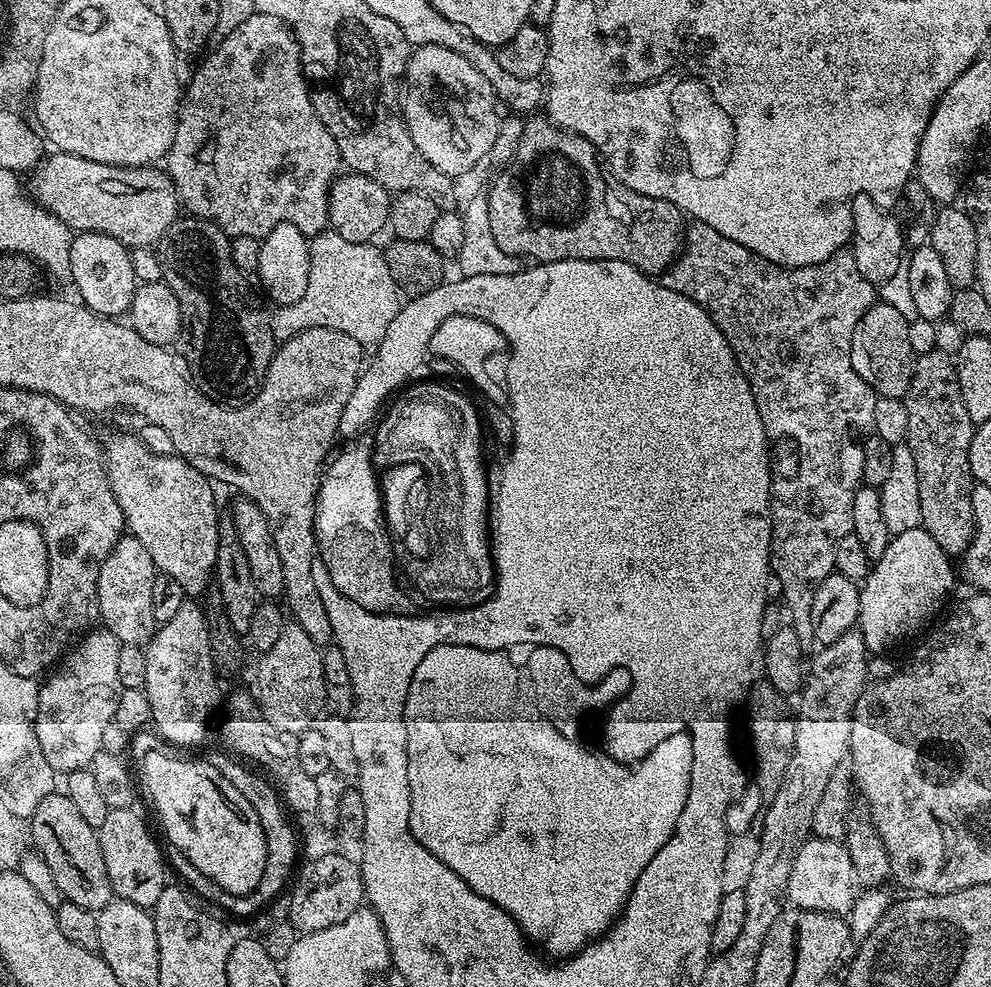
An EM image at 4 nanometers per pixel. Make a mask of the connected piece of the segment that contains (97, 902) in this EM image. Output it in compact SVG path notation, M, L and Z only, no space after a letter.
M54 790L42 798L30 818L30 840L36 843L35 851L49 866L64 900L97 913L114 899L110 874L106 874L106 858L102 858L100 833L83 820L63 791Z

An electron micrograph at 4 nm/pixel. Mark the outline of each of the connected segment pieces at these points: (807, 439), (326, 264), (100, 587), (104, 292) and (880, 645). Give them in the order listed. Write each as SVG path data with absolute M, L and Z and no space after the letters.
M692 220L687 225L680 255L676 257L676 261L672 264L671 268L663 273L662 282L670 290L674 290L686 298L690 298L698 306L702 306L708 311L710 318L716 323L718 330L722 330L726 342L731 346L738 366L743 370L744 377L748 380L750 390L754 394L754 402L758 406L758 414L762 414L762 426L768 435L770 463L772 466L772 499L774 503L772 506L772 558L770 561L770 572L774 577L775 583L776 580L780 583L780 592L784 595L784 600L782 599L783 607L786 609L787 615L795 627L801 644L805 646L811 645L814 640L811 626L811 607L814 601L814 594L818 590L822 580L836 571L834 550L838 550L838 542L842 542L842 538L852 535L854 494L862 487L864 478L863 447L844 448L844 439L855 428L867 429L872 425L874 422L874 402L877 395L872 391L872 387L860 377L858 370L854 370L854 362L850 358L850 350L852 349L854 330L858 326L862 314L866 314L866 310L870 310L870 306L877 299L877 289L862 276L851 251L841 250L835 252L830 258L826 258L822 262L811 264L810 266L783 268L781 264L770 262L766 258L754 254L746 246L742 246L722 234L718 234L718 230L714 230L714 226L706 226L706 222L702 222L701 220Z
M325 230L311 237L310 282L298 302L286 304L271 313L272 337L278 342L294 338L311 328L329 328L350 334L366 350L382 346L386 329L398 314L402 293L384 261L384 253L375 243L346 242L334 231Z
M131 534L121 536L110 554L102 562L98 570L96 583L96 610L98 620L120 639L121 644L147 645L156 633L158 625L154 622L152 613L152 591L154 578L158 575L154 566L154 558L138 542L138 538Z
M82 232L72 237L70 280L80 291L79 299L99 316L120 318L127 313L138 283L132 265L132 253L122 242L102 232Z
M921 526L893 535L882 558L873 563L868 577L860 588L858 630L871 653L885 653L892 644L918 629L945 600L954 584L953 561L938 542Z

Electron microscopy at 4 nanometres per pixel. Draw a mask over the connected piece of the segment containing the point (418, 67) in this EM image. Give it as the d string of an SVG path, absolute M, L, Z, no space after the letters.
M432 44L413 47L408 57L408 65L404 67L402 81L402 111L404 121L408 123L410 138L414 138L414 146L422 150L422 154L435 168L448 176L460 178L479 160L488 160L494 142L498 138L501 113L496 113L498 101L490 82L472 65L462 58L462 54L453 49Z

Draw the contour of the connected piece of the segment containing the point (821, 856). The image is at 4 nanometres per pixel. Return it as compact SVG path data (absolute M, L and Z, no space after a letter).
M810 838L800 847L798 858L794 858L794 870L790 870L787 894L795 907L844 916L851 911L857 895L858 881L852 872L850 854L841 841Z

